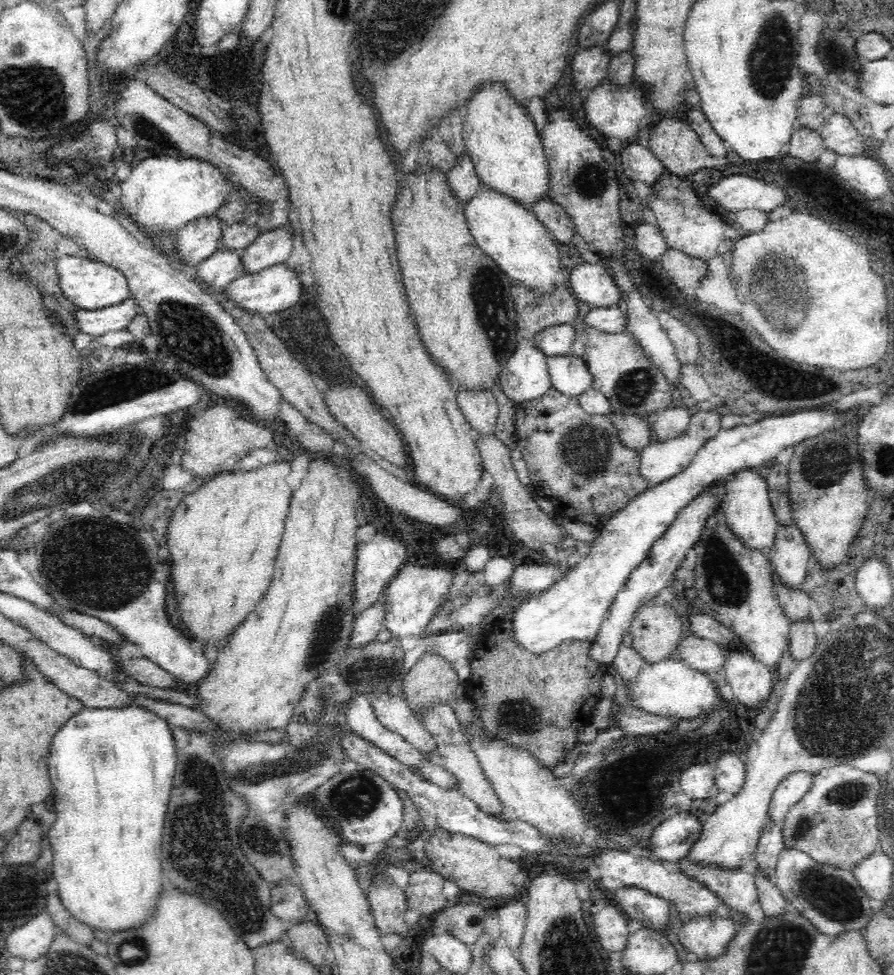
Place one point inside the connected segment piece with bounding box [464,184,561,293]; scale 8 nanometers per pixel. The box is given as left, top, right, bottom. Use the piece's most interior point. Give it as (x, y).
(505, 229)

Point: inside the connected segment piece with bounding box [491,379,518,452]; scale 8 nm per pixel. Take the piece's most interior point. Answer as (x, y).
(505, 423)

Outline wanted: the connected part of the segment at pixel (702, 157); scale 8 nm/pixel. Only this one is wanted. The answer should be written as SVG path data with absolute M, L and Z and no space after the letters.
M668 116L656 121L648 145L664 168L678 175L702 170L709 155L700 135L686 121Z

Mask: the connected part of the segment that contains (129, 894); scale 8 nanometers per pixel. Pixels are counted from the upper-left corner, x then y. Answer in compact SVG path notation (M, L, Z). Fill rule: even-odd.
M126 703L119 707L82 707L75 712L64 724L57 728L49 746L49 776L53 783L54 813L56 823L50 828L50 841L52 844L52 876L58 884L58 894L66 909L91 928L97 928L102 932L116 932L118 928L138 928L148 922L155 907L155 896L160 888L160 842L162 842L162 828L168 814L168 802L174 788L174 772L176 770L177 754L176 741L170 729L170 723L166 717L160 717L156 711L148 709L146 705L138 703Z

